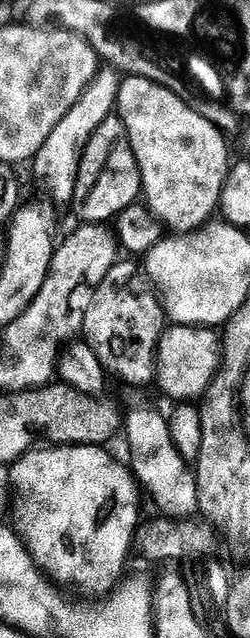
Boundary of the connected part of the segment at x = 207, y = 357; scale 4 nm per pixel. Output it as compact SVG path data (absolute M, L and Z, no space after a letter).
M171 324L158 340L156 385L159 385L174 403L197 402L204 397L209 385L213 383L221 361L220 337L213 328Z

